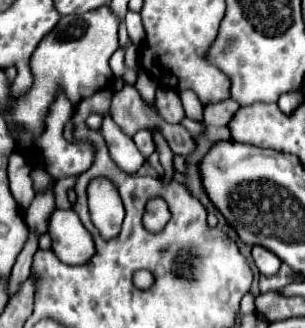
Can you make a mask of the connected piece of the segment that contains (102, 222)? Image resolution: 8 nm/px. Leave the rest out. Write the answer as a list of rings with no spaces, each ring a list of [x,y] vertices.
[[[100,176],[90,180],[86,194],[92,224],[98,228],[102,238],[114,238],[124,220],[124,206],[118,186],[110,178]]]

